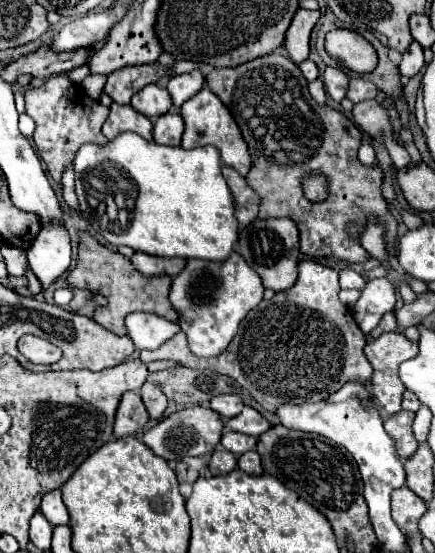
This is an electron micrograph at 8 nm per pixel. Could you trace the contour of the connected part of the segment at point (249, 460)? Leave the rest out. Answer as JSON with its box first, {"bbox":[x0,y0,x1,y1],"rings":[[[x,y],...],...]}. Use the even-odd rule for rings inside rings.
{"bbox":[237,451,263,475],"rings":[[[249,451],[249,453],[243,453],[237,461],[239,469],[243,469],[245,473],[249,475],[261,475],[263,473],[263,467],[261,467],[261,457],[257,451]]]}

